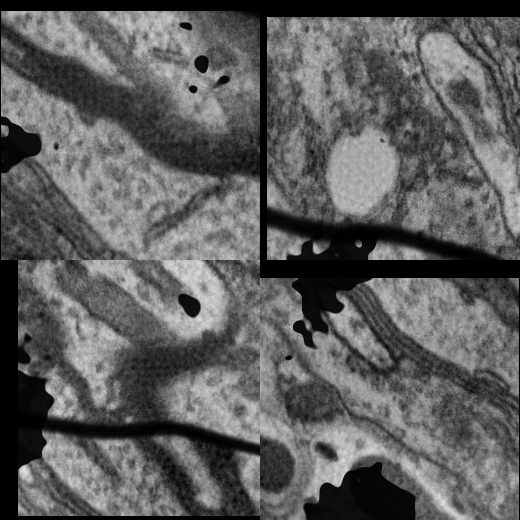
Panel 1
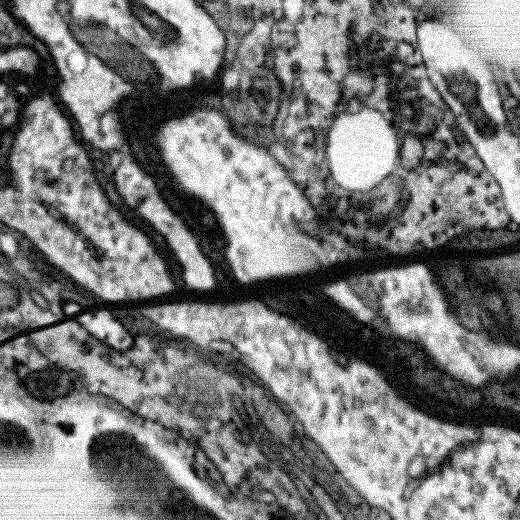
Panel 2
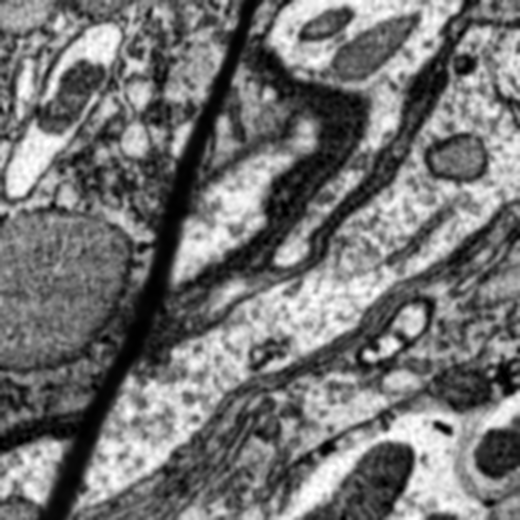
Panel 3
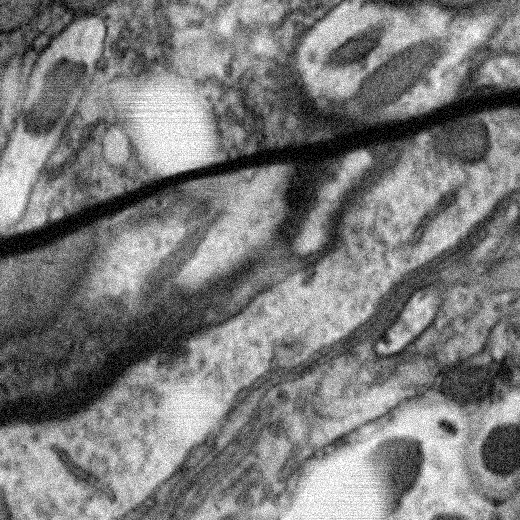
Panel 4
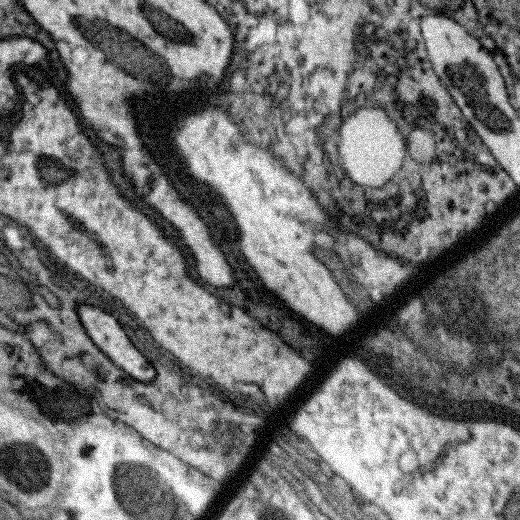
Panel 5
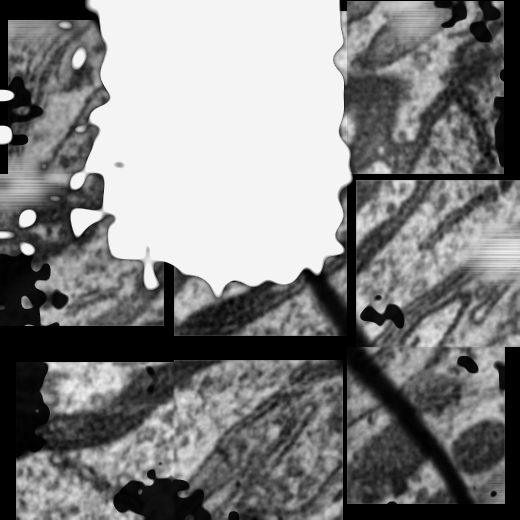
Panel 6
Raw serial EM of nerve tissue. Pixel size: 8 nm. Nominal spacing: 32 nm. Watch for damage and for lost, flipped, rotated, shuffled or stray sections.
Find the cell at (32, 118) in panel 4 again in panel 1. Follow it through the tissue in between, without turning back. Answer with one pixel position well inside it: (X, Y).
(466, 87)

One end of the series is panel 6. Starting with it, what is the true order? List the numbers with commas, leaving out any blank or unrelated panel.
6, 1, 2, 5, 4, 3

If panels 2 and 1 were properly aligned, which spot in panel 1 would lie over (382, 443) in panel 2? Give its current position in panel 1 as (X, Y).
(126, 189)

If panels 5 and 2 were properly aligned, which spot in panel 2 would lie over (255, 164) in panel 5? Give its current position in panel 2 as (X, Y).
(247, 168)

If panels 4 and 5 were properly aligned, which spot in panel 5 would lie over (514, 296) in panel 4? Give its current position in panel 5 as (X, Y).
(11, 316)

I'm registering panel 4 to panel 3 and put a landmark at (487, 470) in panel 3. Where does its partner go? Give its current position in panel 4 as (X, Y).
(492, 468)

